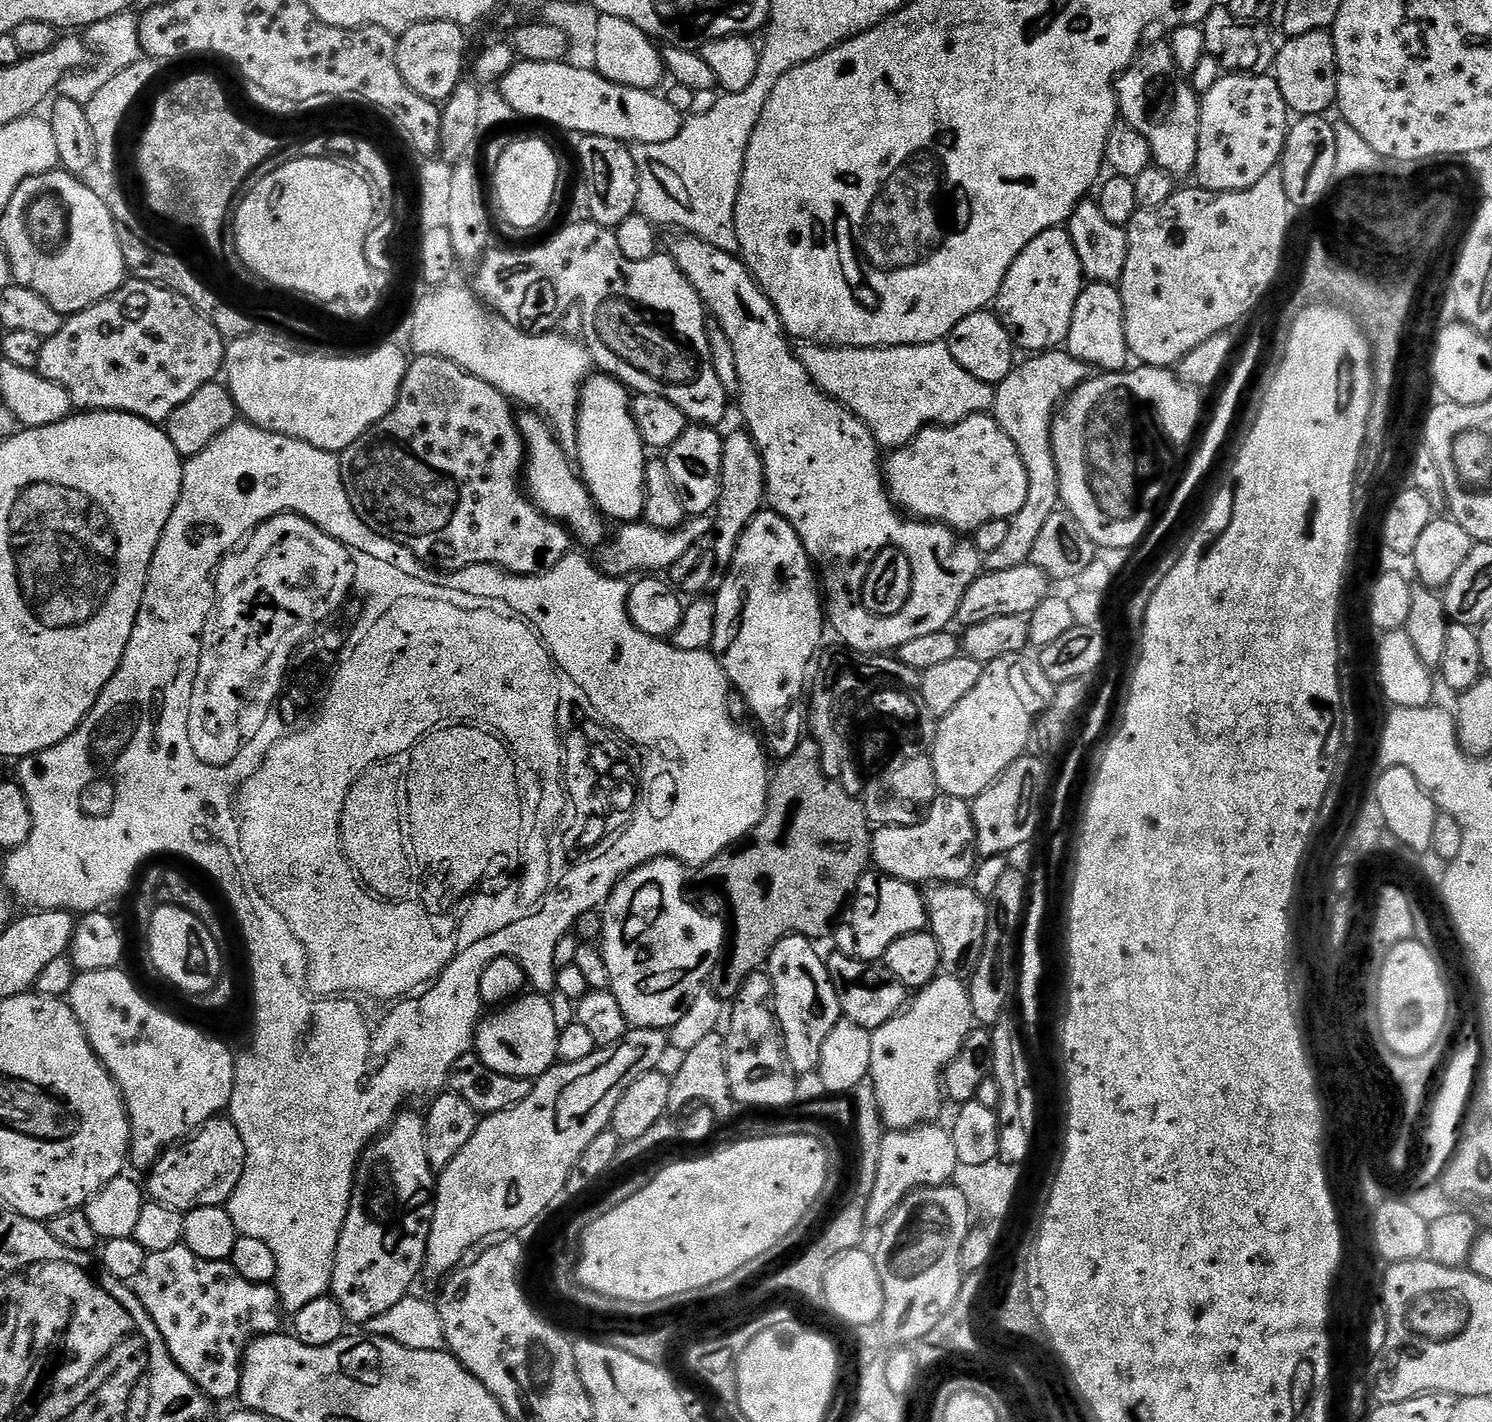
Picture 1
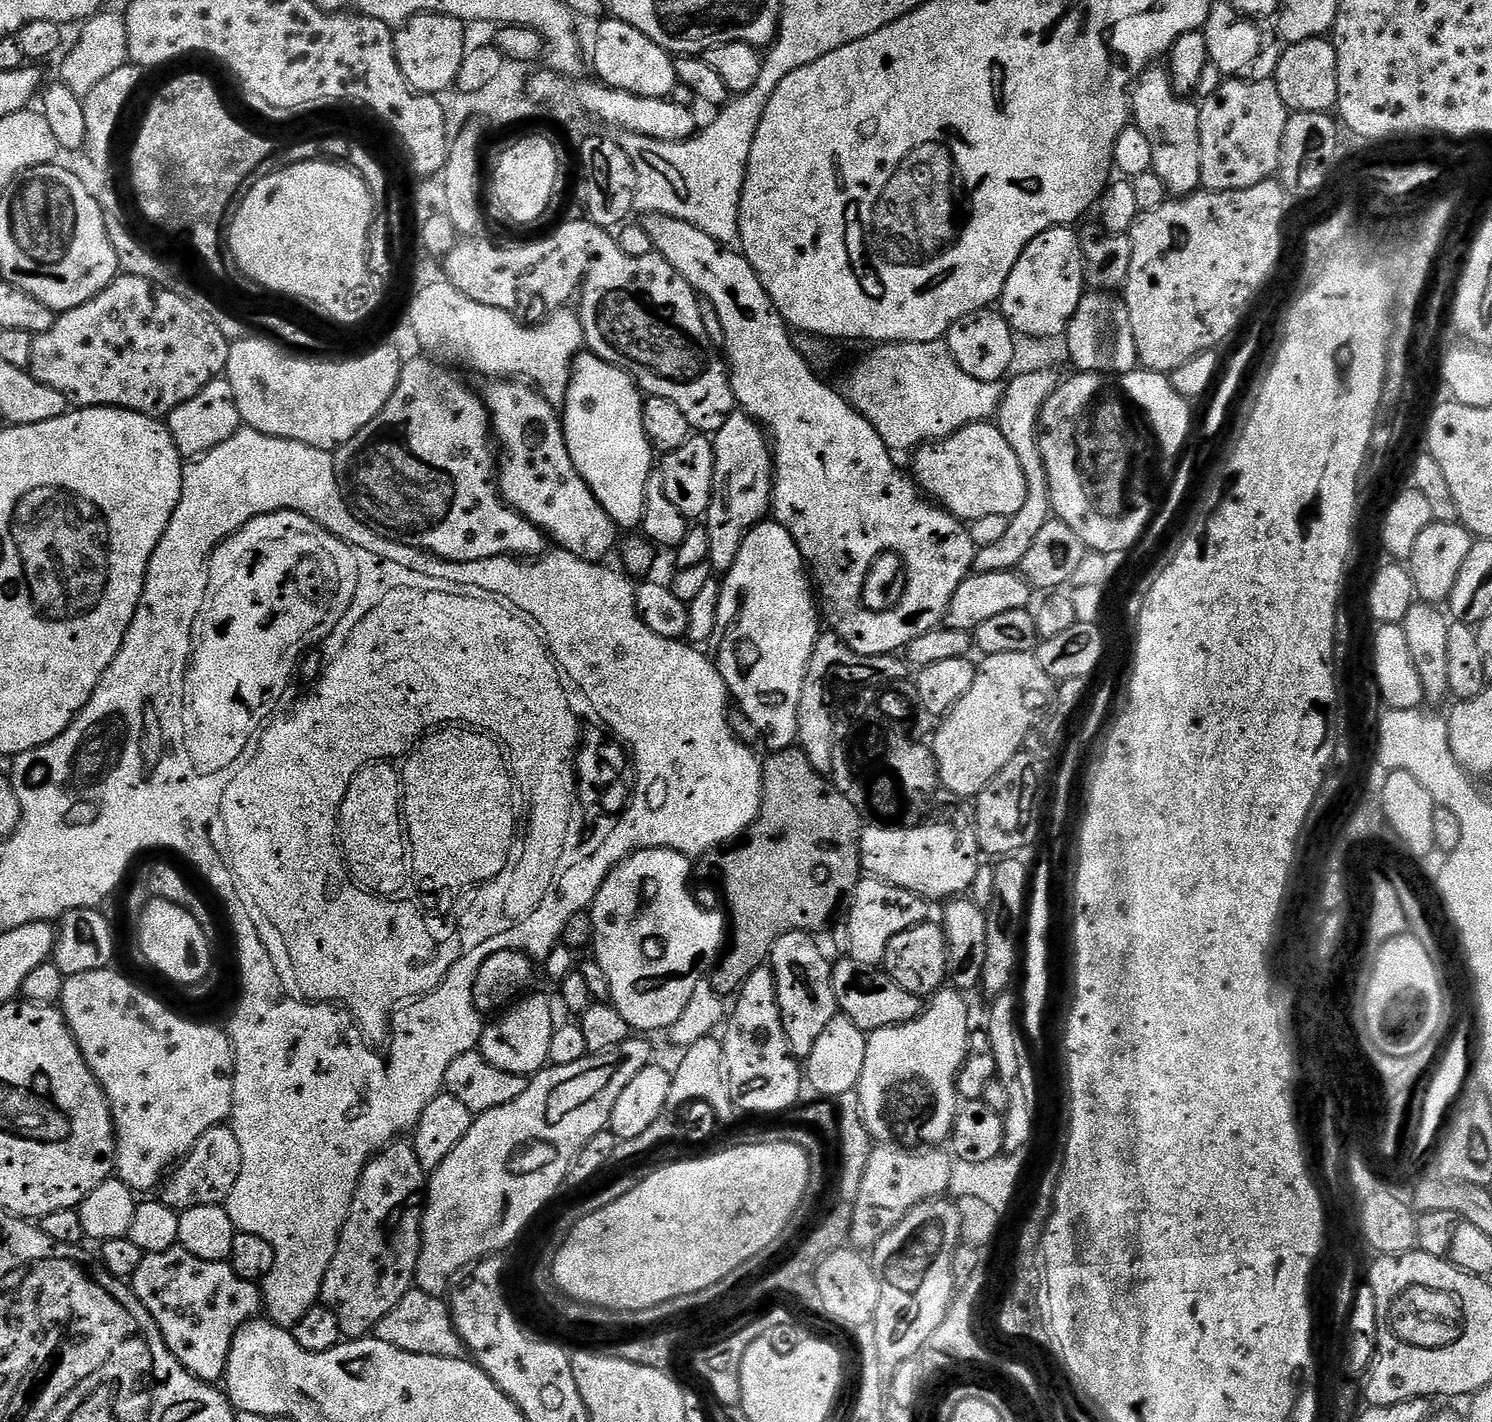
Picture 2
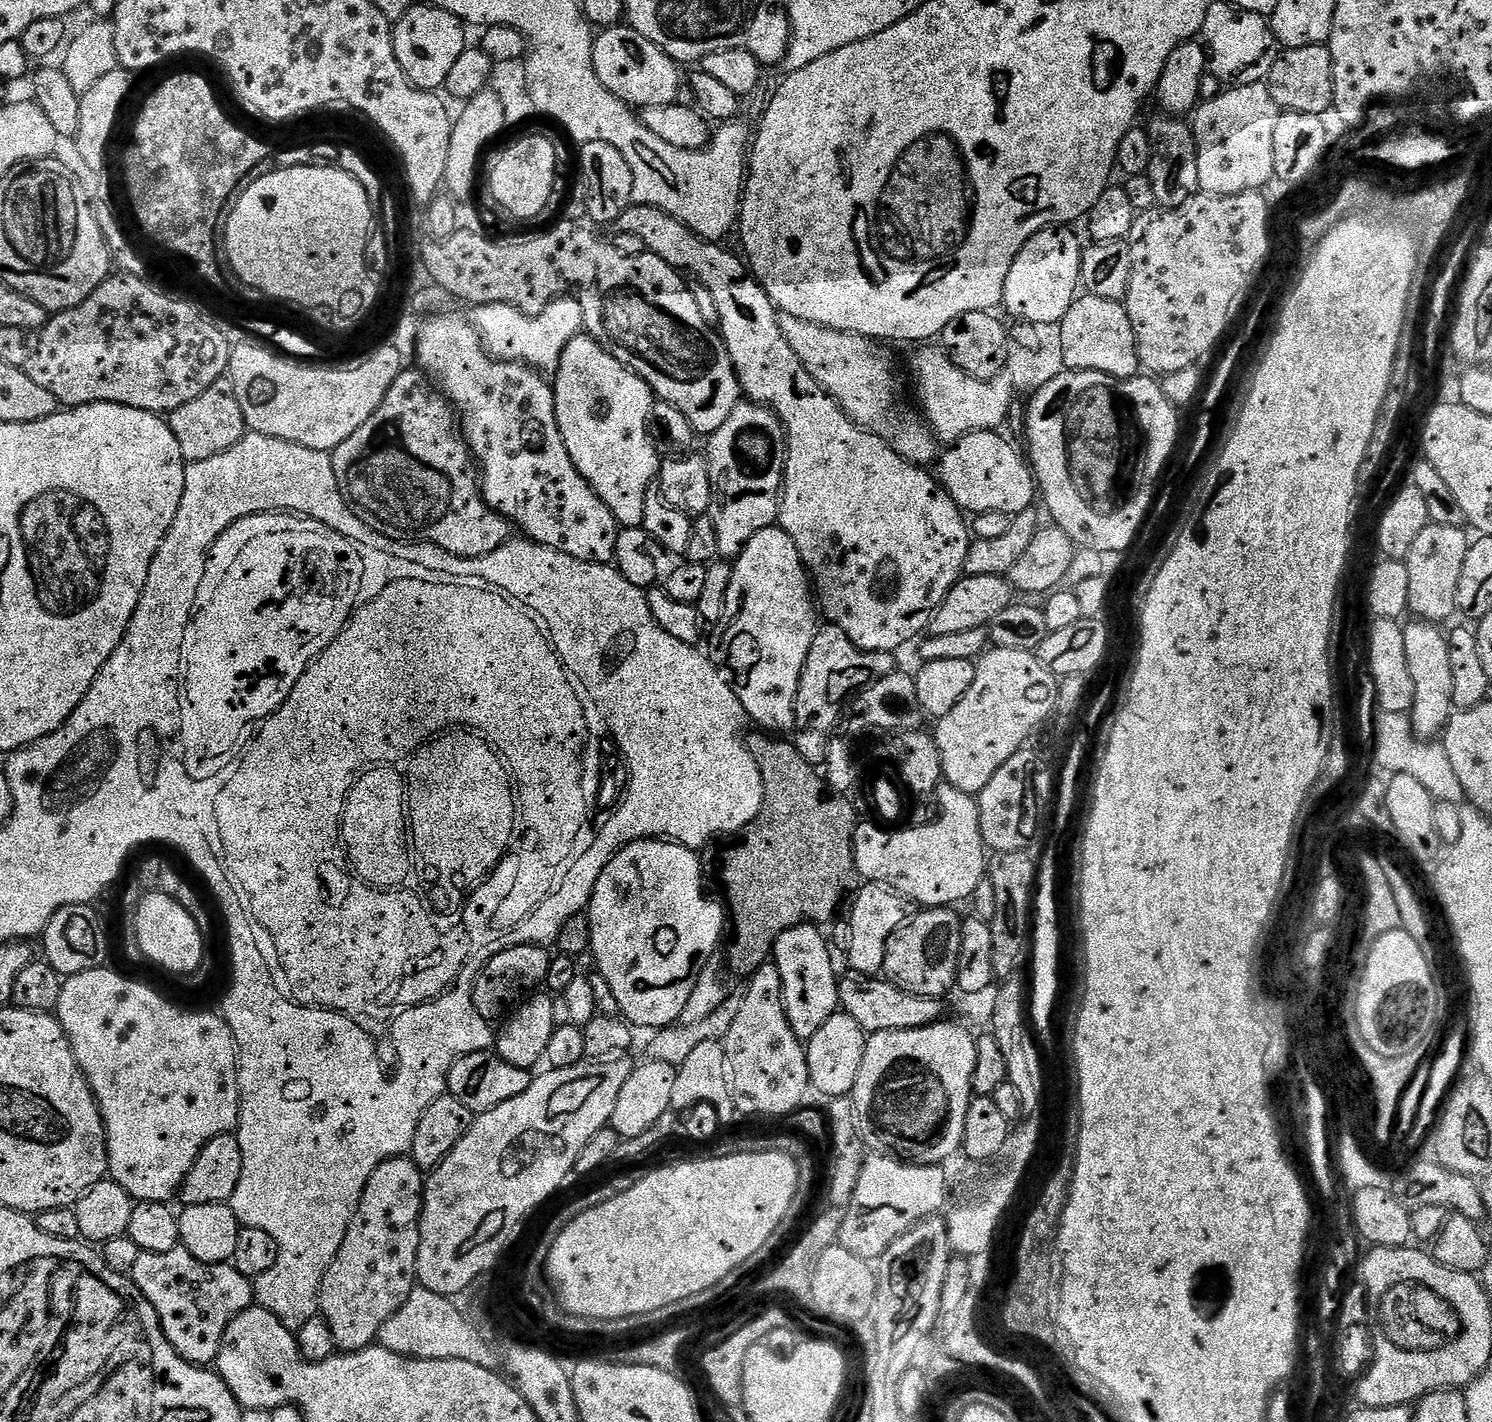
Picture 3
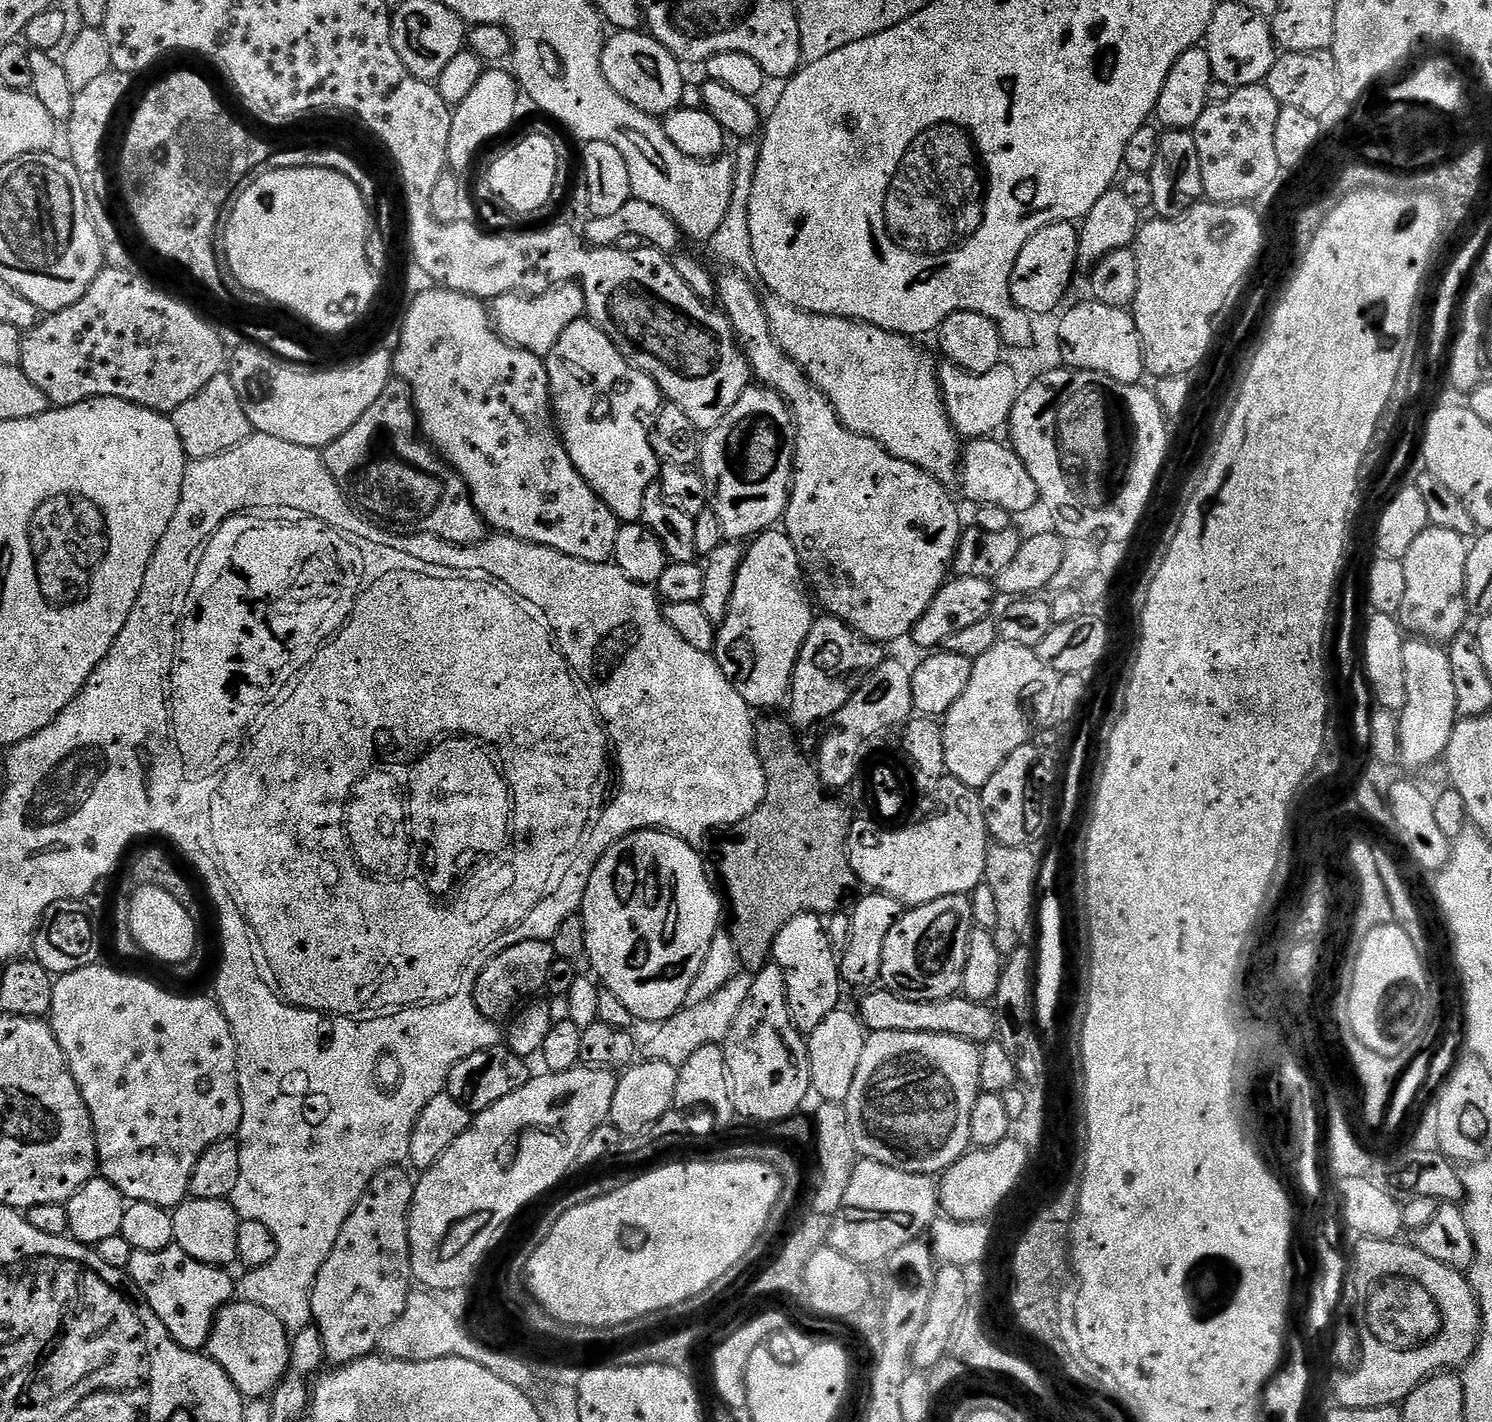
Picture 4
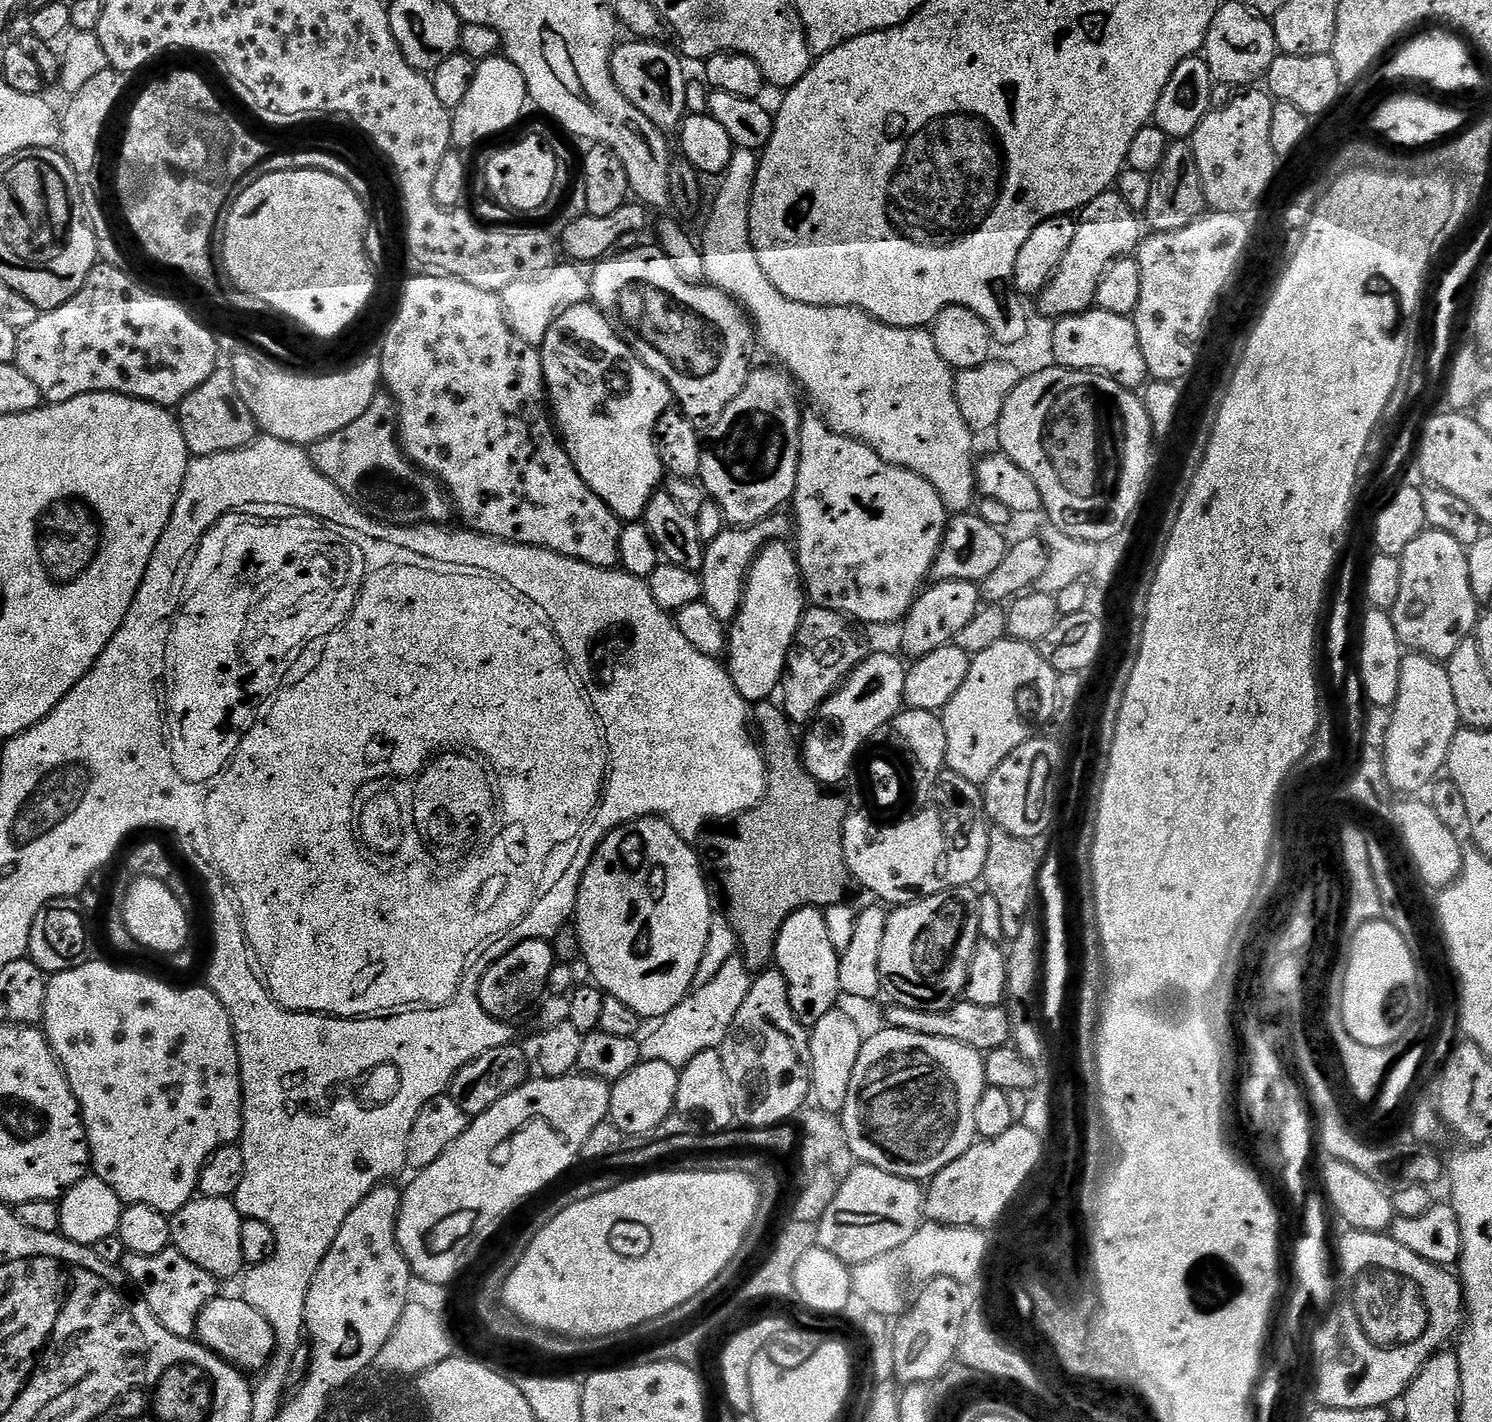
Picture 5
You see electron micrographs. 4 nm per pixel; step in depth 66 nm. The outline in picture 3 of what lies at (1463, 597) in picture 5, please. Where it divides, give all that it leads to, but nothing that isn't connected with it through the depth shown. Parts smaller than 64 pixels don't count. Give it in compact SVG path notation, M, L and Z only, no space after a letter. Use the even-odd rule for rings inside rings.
M1428 523L1414 538L1406 561L1410 574L1410 598L1408 612L1415 619L1426 620L1429 624L1443 625L1452 615L1457 615L1458 578L1462 578L1462 566L1470 547L1467 531L1454 526Z

